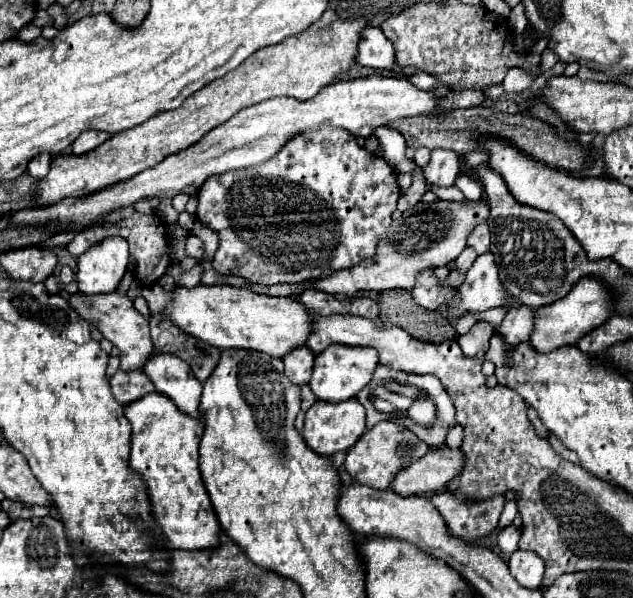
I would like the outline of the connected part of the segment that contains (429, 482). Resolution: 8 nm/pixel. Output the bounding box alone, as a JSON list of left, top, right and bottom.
[390,447,464,497]

